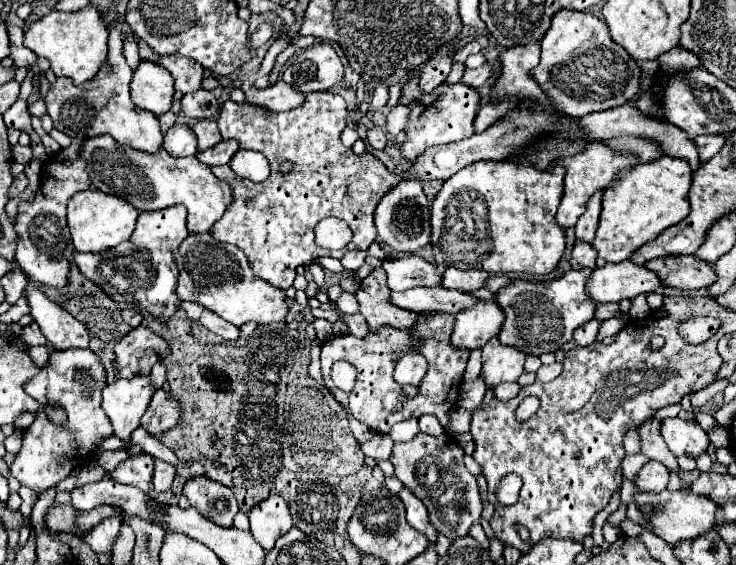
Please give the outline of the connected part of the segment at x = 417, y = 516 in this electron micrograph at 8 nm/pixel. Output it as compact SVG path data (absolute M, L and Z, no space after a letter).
M403 488L403 490L399 492L399 498L403 500L403 504L405 504L405 508L407 508L407 522L409 522L415 530L419 530L421 534L425 534L431 544L435 544L435 540L437 540L437 530L433 530L433 524L429 522L429 516L427 516L429 512L425 510L425 504L423 504L421 500L417 500L407 488Z

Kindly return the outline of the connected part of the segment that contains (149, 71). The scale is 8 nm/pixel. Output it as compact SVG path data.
M141 60L131 80L131 100L153 112L155 116L165 114L173 102L173 78L169 70L151 60Z

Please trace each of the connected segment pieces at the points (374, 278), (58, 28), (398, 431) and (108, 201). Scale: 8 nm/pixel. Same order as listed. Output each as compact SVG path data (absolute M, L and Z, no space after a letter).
M375 268L361 282L355 298L359 300L359 310L365 316L369 330L375 332L385 326L391 326L395 330L413 330L421 314L393 306L389 302L389 294L391 290L387 286L387 272L383 268Z
M91 4L73 14L53 10L29 26L29 30L25 32L25 46L37 56L47 58L55 76L69 78L73 80L73 84L83 84L99 72L107 56L107 24Z
M411 418L395 424L389 435L394 442L407 442L412 440L419 432L418 419Z
M99 190L77 192L67 204L67 224L75 250L79 252L101 252L117 246L119 242L125 242L133 234L137 216L139 212L129 202L111 194L103 194Z

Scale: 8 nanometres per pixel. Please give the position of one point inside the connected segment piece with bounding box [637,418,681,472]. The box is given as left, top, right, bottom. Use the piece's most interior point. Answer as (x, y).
(652, 445)

